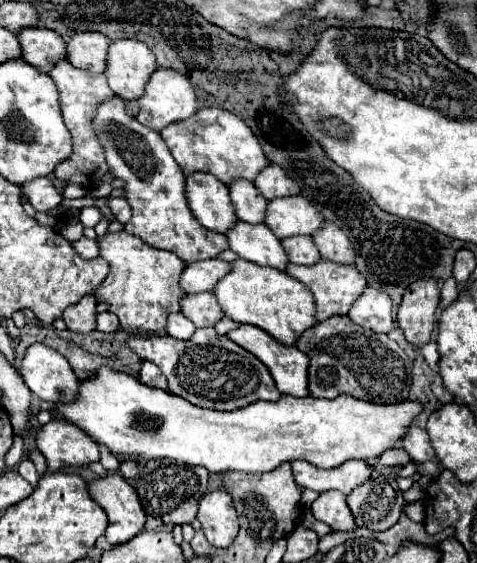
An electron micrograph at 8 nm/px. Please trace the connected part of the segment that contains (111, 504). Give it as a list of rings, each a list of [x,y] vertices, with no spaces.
[[[108,474],[90,484],[90,496],[108,514],[104,536],[112,546],[124,544],[144,530],[146,514],[138,502],[138,494],[120,474]]]

